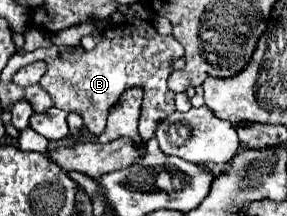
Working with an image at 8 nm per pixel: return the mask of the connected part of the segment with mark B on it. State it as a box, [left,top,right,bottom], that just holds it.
[40,20,184,142]

